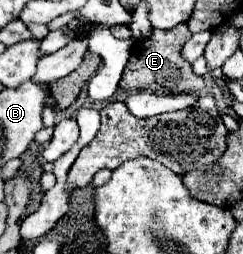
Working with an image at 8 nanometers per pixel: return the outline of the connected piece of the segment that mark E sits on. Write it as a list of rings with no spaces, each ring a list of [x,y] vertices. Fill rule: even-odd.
[[[179,23],[173,29],[153,29],[149,37],[139,39],[133,43],[131,59],[123,71],[119,87],[125,91],[131,89],[147,89],[153,93],[185,93],[185,91],[199,91],[203,89],[203,77],[195,75],[191,65],[181,57],[183,43],[191,37],[187,23]]]

